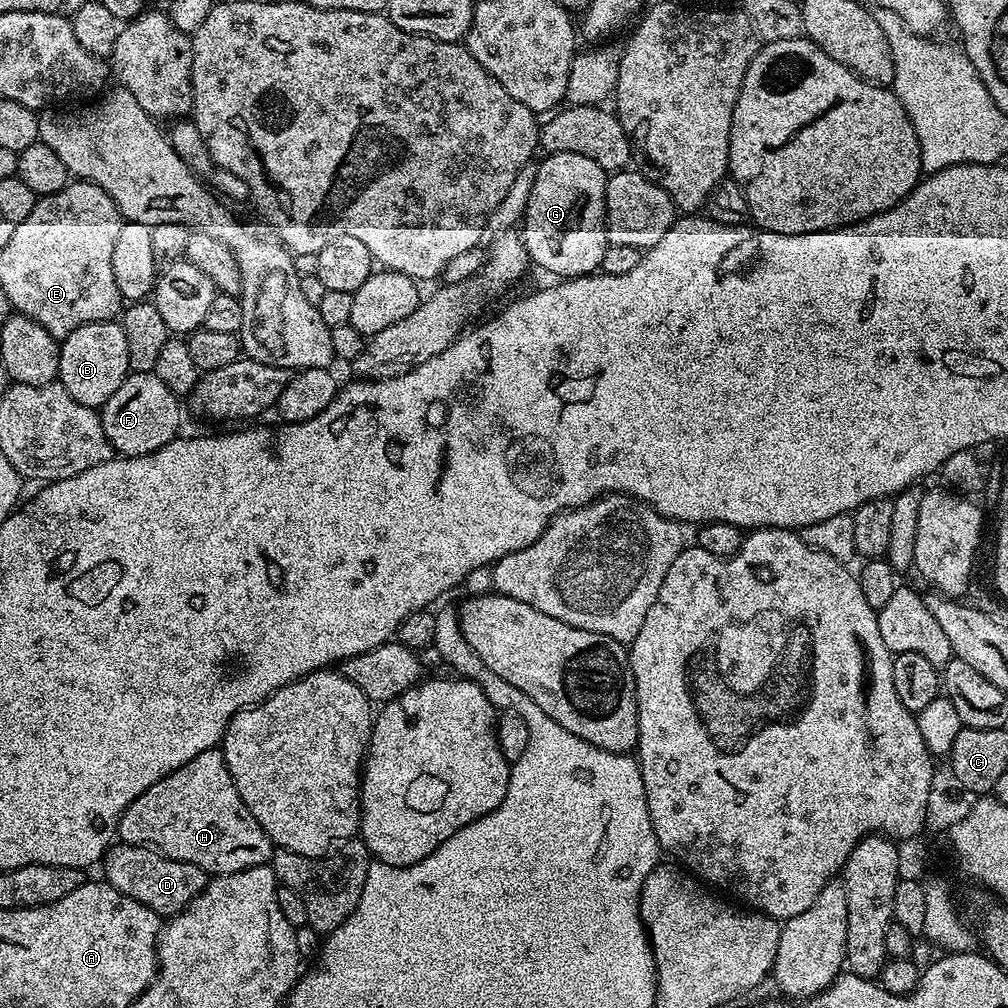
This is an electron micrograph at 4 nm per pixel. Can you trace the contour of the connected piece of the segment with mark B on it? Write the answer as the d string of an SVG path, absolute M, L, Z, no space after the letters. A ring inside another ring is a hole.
M103 320L90 322L86 326L78 326L69 336L59 341L60 374L58 382L82 406L90 406L97 410L122 386L128 375L128 355L126 354L126 334L118 322Z

